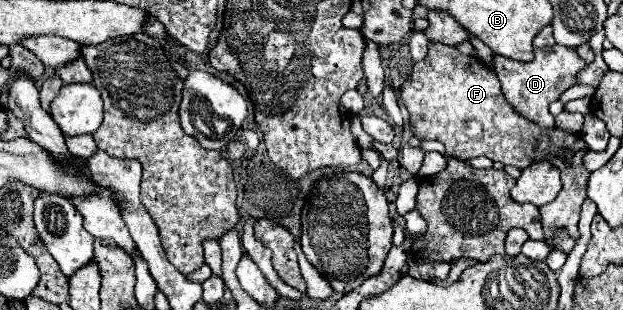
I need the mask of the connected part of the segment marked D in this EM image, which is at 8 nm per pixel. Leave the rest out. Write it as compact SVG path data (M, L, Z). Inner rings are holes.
M554 44L552 48L536 48L536 56L530 62L518 62L518 60L508 60L504 56L494 54L494 72L498 74L502 82L502 92L506 100L512 104L512 108L522 114L524 118L540 124L540 128L552 128L554 126L554 116L548 112L548 104L558 100L558 96L574 86L574 78L578 70L586 66L584 60L572 50Z

